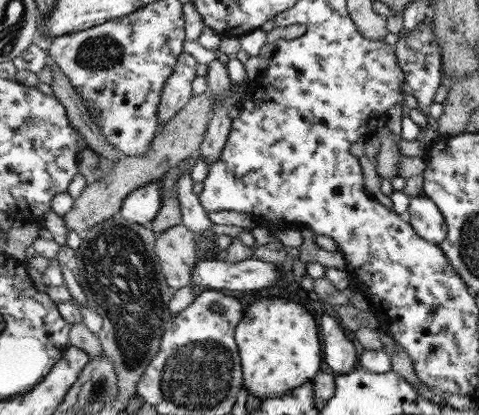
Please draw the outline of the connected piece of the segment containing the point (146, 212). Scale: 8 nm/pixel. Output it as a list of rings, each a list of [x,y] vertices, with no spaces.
[[[153,181],[129,193],[120,210],[121,218],[139,225],[153,222],[163,205],[160,188],[159,181]]]

